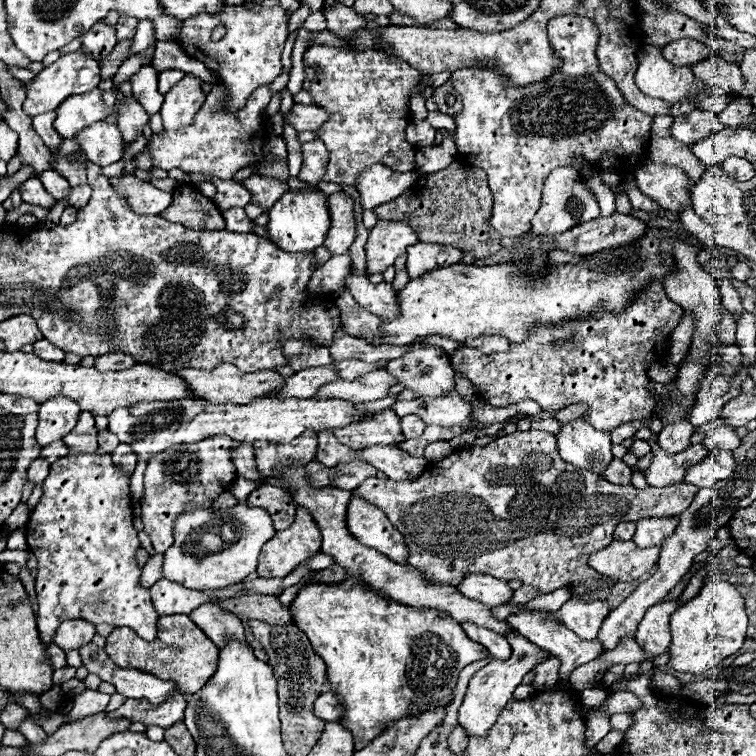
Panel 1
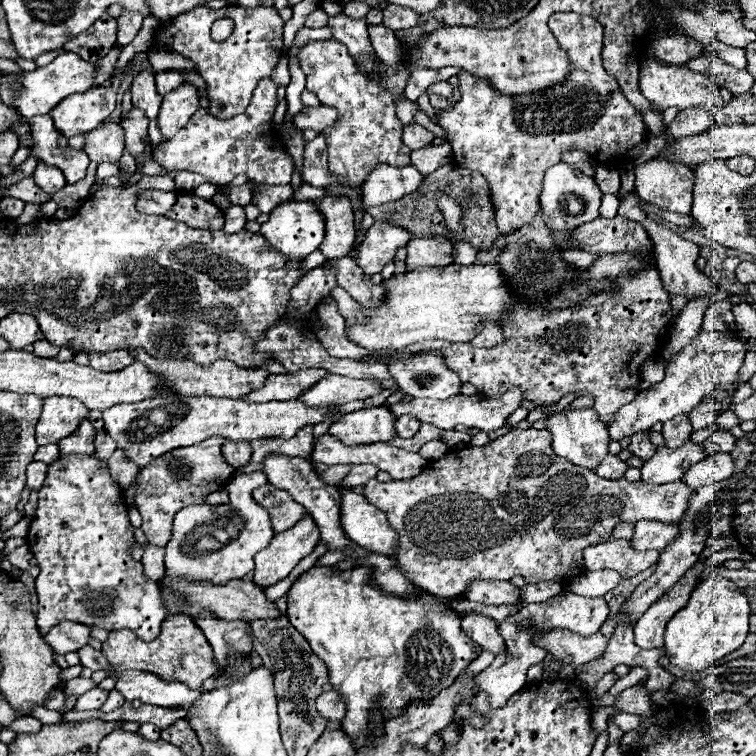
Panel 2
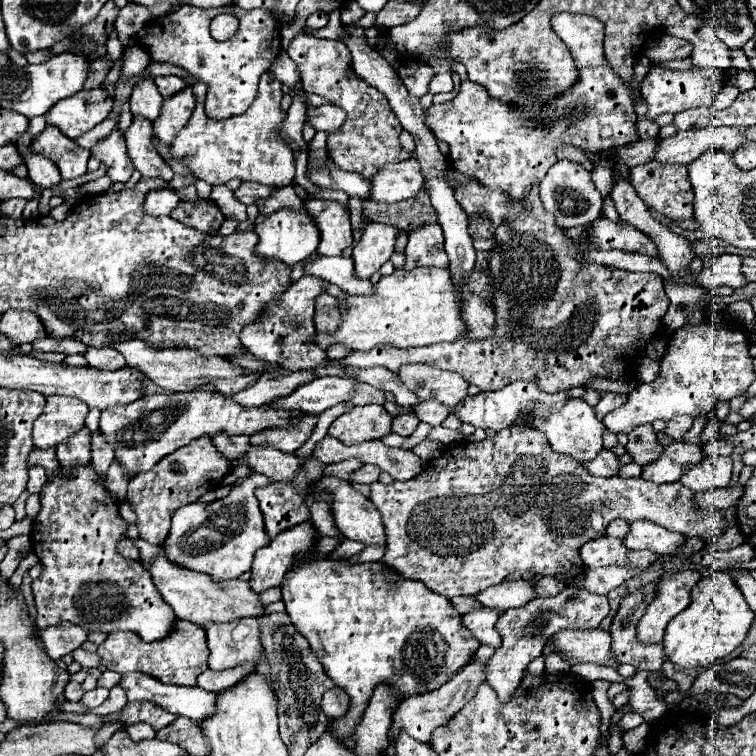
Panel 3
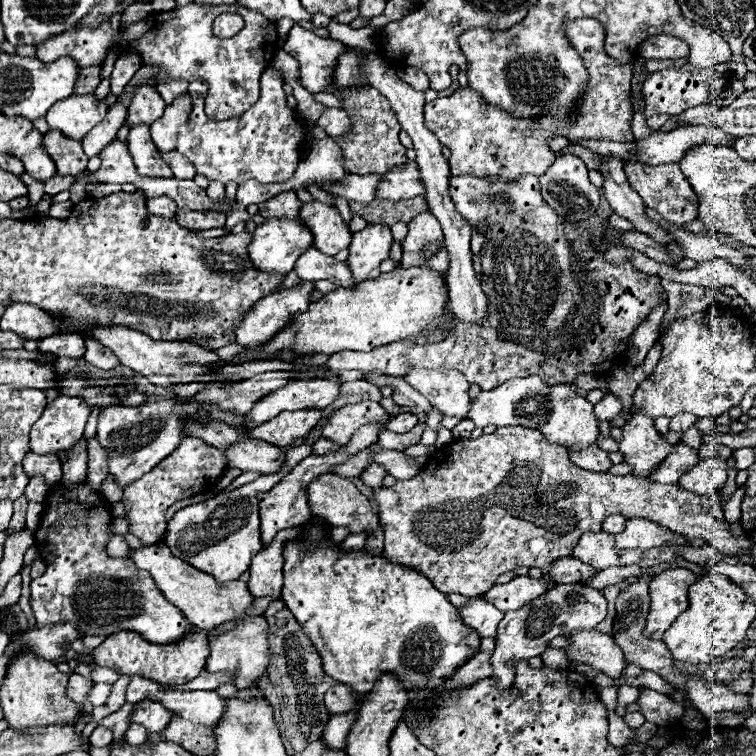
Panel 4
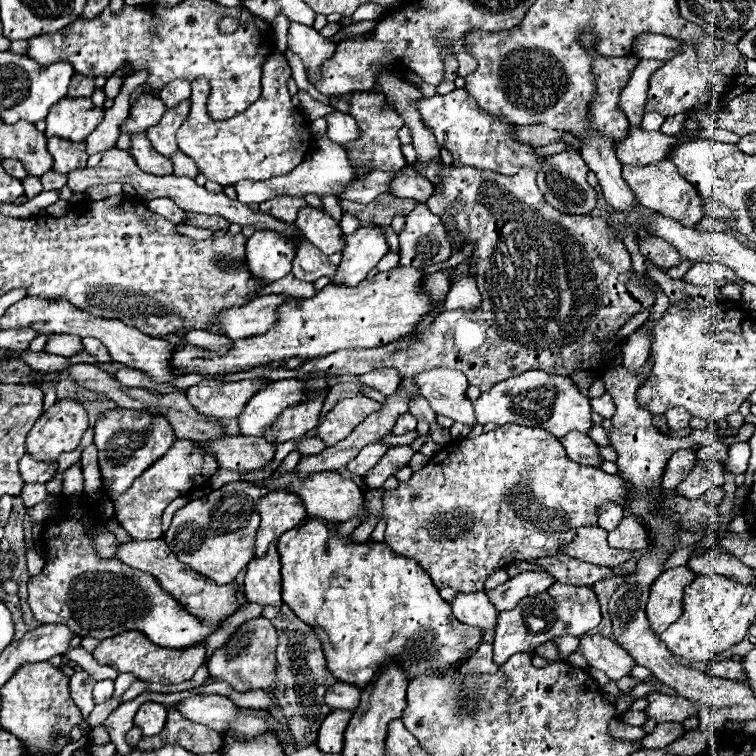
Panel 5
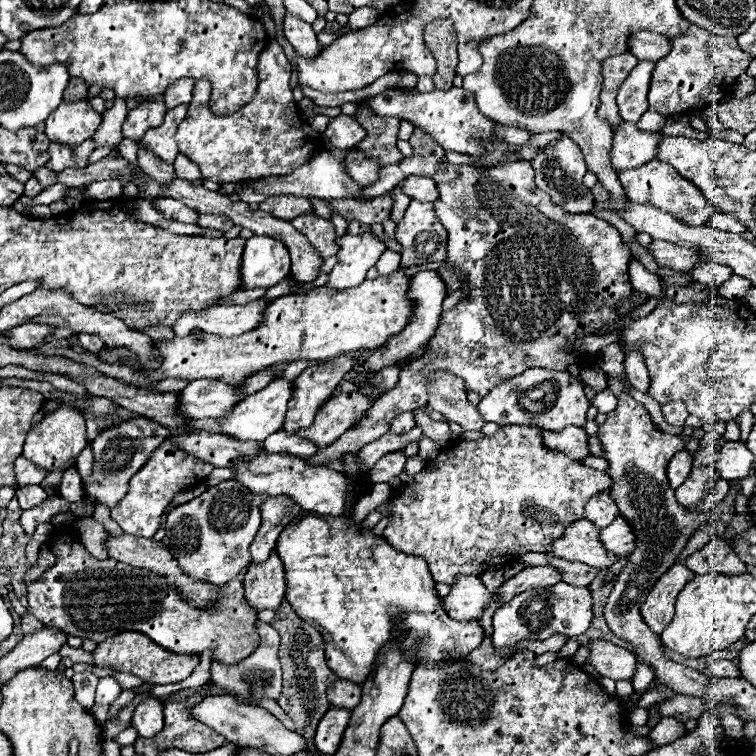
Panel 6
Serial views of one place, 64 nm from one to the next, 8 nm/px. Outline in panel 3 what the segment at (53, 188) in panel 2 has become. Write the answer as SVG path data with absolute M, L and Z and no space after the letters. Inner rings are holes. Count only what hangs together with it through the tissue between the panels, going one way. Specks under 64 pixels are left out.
M30 150L24 156L24 162L28 166L28 174L32 178L32 182L44 190L58 186L62 182L58 168L54 168L54 164L50 164L50 160L46 160L44 156L34 156Z

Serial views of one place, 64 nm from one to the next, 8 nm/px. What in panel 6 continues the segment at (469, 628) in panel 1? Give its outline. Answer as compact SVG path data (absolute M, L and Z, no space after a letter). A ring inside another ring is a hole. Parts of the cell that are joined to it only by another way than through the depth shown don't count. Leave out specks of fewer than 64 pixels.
M466 576L466 578L458 578L452 584L452 590L446 598L442 598L442 604L446 606L448 614L454 620L480 622L482 612L490 602L490 596L492 592L486 590L480 578Z

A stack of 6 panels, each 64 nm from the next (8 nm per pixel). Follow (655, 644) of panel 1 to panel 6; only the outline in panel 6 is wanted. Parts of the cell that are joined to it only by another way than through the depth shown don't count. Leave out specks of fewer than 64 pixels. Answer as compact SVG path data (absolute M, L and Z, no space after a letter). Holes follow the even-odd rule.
M674 564L668 572L662 574L662 578L650 590L648 600L640 610L646 624L656 634L662 634L662 630L672 622L676 612L676 598L694 576L696 574L690 572L684 564Z

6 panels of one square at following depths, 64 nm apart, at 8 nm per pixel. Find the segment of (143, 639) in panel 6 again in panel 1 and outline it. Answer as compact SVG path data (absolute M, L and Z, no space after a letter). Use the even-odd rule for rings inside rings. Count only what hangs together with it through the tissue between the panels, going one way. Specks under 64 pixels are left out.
M174 614L174 616L160 616L158 620L158 634L152 642L142 640L130 628L116 628L106 638L106 652L110 660L120 668L136 668L142 672L150 672L160 680L174 682L182 694L198 692L206 680L216 670L218 648L214 642L206 638L206 634L196 628L196 624L188 618L188 614Z

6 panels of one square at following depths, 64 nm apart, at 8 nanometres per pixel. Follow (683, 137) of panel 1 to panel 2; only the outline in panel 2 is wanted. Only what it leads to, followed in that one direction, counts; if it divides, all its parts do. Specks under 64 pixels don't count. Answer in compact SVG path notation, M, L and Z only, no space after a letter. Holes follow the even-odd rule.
M688 108L682 110L670 124L668 132L672 138L688 138L696 134L708 132L712 126L716 126L714 116L708 110L702 108Z

